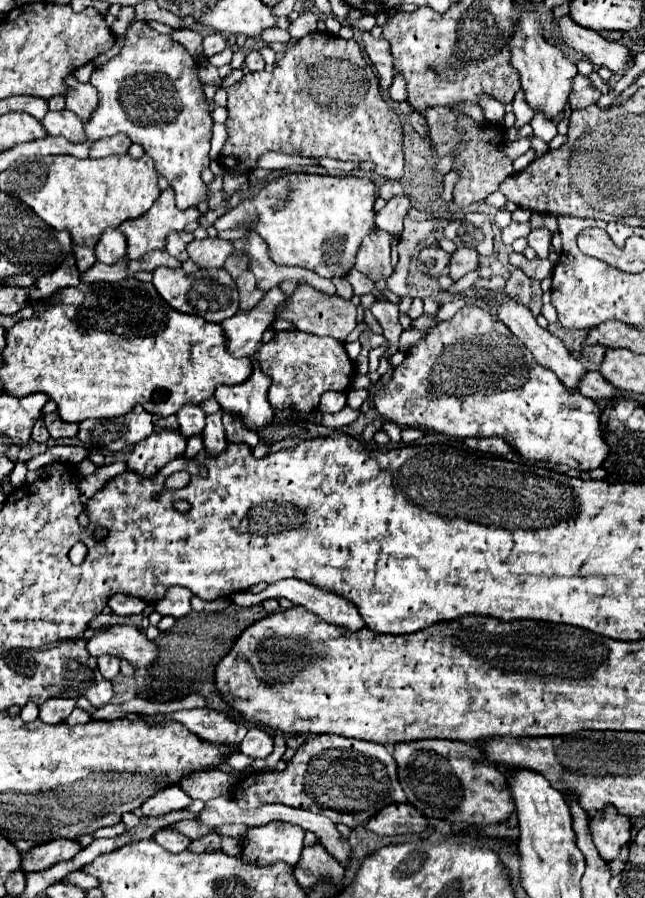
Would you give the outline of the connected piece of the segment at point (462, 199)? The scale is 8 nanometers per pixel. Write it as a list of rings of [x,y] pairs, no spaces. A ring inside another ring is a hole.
[[[460,116],[458,126],[462,132],[462,144],[458,148],[458,156],[454,162],[454,170],[460,172],[460,178],[454,186],[454,202],[460,208],[466,208],[474,202],[486,200],[488,194],[496,192],[500,182],[506,180],[510,174],[514,174],[514,168],[512,168],[512,160],[508,160],[500,152],[500,142],[504,138],[504,132],[500,128],[486,128],[486,126],[482,128],[480,124],[476,124],[466,116]]]

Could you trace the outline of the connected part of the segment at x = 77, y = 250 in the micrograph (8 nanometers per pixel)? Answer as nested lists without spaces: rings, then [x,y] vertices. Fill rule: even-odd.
[[[74,246],[74,256],[76,256],[76,266],[78,266],[80,272],[86,272],[86,270],[96,262],[94,248],[80,248],[80,246]]]

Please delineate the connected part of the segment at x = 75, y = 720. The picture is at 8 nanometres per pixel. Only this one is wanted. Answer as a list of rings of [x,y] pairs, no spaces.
[[[76,707],[70,716],[66,719],[66,723],[70,726],[78,724],[86,724],[91,720],[91,716],[83,711],[82,709]]]

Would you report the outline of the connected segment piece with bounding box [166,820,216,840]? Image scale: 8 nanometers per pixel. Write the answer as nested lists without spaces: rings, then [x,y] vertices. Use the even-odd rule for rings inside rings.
[[[184,820],[184,822],[178,822],[178,824],[174,824],[174,826],[167,826],[166,828],[174,828],[174,830],[178,830],[178,832],[182,832],[184,836],[188,836],[190,840],[196,840],[196,838],[200,838],[202,834],[212,834],[212,832],[216,832],[216,828],[212,826],[200,826],[200,822],[196,822],[196,820]]]

